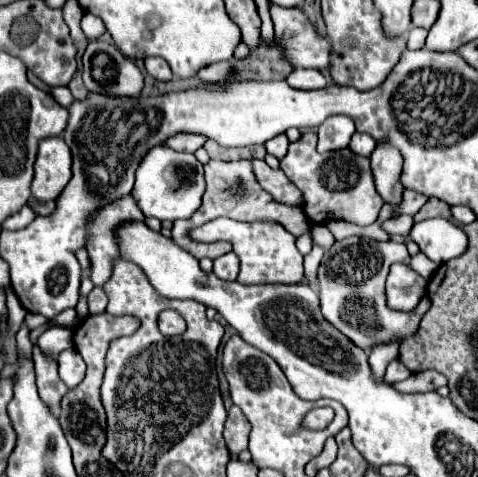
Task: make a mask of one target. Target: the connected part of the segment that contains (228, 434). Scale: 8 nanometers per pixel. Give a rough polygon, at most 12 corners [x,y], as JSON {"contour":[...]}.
{"contour":[[238,406],[228,410],[224,438],[228,450],[248,448],[250,422]]}

